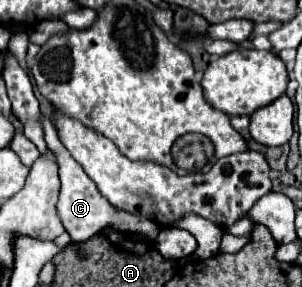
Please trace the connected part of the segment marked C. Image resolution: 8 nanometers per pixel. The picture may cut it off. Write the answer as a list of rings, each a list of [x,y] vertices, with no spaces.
[[[41,114],[41,119],[47,147],[56,153],[59,168],[61,188],[56,213],[60,215],[60,221],[64,223],[64,229],[72,237],[72,241],[86,241],[86,239],[90,239],[92,235],[96,235],[98,231],[102,231],[108,225],[118,227],[120,231],[126,231],[126,233],[142,233],[142,235],[146,235],[146,237],[150,237],[154,241],[154,237],[160,233],[160,227],[156,223],[152,223],[150,219],[130,215],[130,213],[124,213],[124,211],[118,211],[116,207],[112,207],[108,203],[108,199],[104,199],[98,193],[94,181],[84,173],[82,166],[73,159],[69,151],[63,146],[51,122],[43,114]]]

